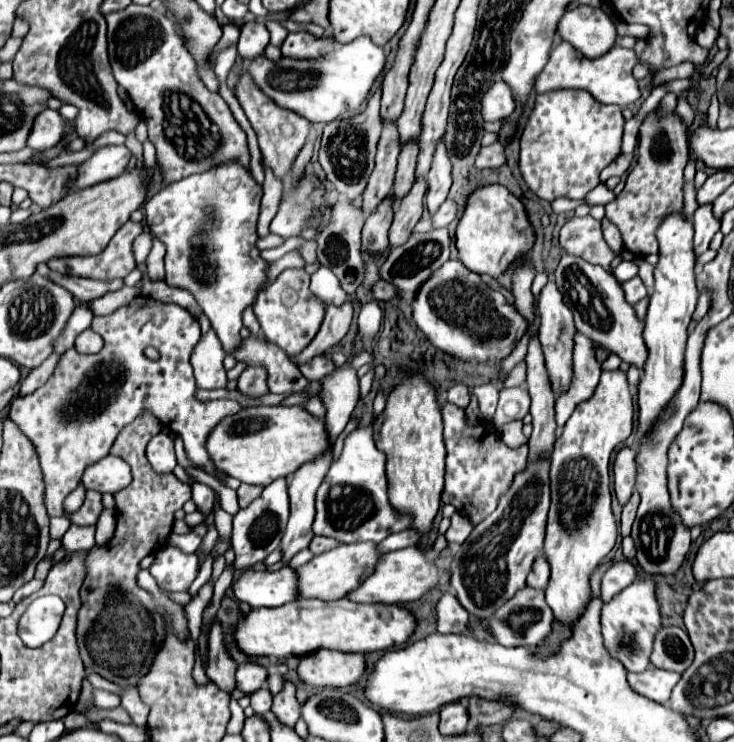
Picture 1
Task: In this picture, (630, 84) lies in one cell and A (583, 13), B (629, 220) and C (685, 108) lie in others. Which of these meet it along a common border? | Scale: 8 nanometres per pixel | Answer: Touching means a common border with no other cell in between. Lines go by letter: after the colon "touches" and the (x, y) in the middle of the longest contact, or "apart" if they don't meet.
A: touches (584, 54)
B: apart
C: apart

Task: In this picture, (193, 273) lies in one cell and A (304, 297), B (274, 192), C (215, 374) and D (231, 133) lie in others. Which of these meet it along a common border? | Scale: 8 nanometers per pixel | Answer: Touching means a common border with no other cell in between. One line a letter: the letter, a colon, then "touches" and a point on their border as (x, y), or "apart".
A: touches (259, 294)
B: touches (259, 211)
C: touches (219, 340)
D: touches (208, 169)

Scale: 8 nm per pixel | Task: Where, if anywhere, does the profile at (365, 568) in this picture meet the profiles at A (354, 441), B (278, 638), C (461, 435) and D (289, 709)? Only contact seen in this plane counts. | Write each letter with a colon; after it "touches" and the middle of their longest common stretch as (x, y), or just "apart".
A: touches (360, 541)
B: touches (324, 599)
C: apart
D: apart

